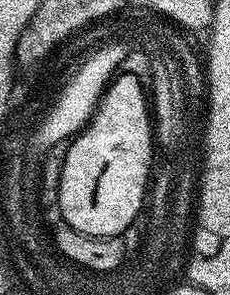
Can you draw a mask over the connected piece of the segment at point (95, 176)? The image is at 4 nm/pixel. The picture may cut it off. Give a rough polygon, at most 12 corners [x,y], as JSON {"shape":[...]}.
{"shape":[[134,76],[106,89],[71,150],[60,201],[114,238],[143,213],[146,110]]}

